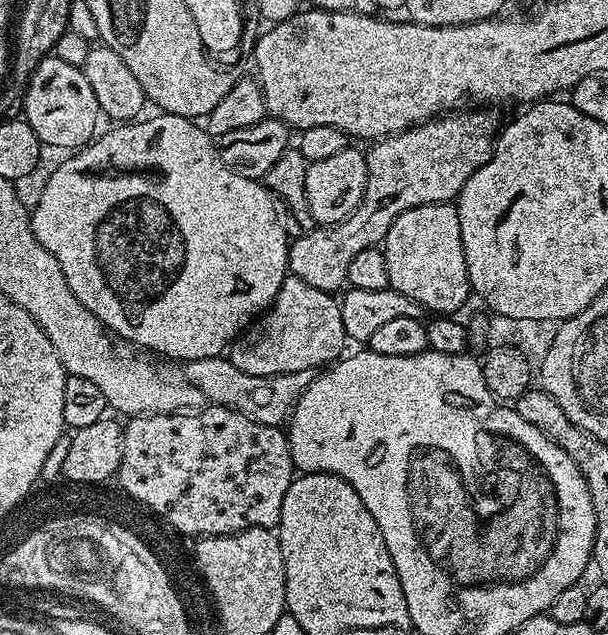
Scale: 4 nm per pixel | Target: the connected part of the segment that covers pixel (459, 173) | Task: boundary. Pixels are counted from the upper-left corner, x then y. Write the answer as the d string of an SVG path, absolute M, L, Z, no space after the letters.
M454 111L449 115L432 117L421 125L414 125L399 133L391 133L390 136L373 142L365 150L368 179L361 203L343 221L338 221L335 225L318 225L313 229L299 232L297 234L299 237L290 241L289 272L320 291L337 294L347 284L346 276L353 257L359 251L381 246L388 235L388 227L392 227L392 223L396 223L396 219L404 215L404 211L421 205L453 202L464 187L464 183L468 183L470 176L494 152L496 134L500 129L500 125L494 122L492 114L482 113L490 111L466 112L470 111Z

